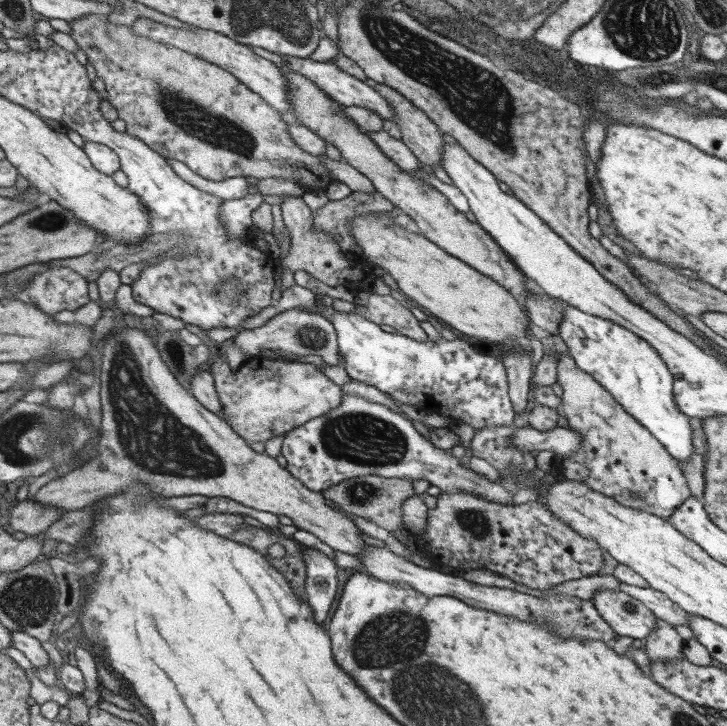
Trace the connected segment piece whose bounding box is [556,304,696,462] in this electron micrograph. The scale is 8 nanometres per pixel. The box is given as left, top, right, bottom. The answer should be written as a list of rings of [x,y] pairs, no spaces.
[[[569,304],[558,325],[556,334],[567,345],[575,367],[592,376],[676,461],[687,462],[696,453],[691,445],[690,418],[677,409],[672,398],[672,376],[645,340],[607,318],[591,316]]]

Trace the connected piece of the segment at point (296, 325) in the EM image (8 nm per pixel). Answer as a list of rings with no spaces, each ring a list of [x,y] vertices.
[[[291,308],[273,315],[262,326],[239,331],[230,340],[243,354],[243,362],[259,356],[261,348],[300,355],[301,357],[319,356],[321,363],[326,366],[335,366],[339,362],[336,330],[329,320],[319,312],[307,312],[303,309]]]

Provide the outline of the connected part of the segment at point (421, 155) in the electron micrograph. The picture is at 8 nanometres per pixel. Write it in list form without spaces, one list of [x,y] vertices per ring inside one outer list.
[[[340,52],[335,55],[333,61],[331,62],[334,65],[337,65],[339,69],[343,72],[346,72],[349,76],[364,82],[366,85],[369,85],[373,90],[377,91],[383,99],[387,100],[387,103],[391,105],[393,109],[393,117],[395,117],[395,125],[399,127],[401,131],[401,142],[411,150],[411,153],[417,158],[420,163],[427,164],[427,166],[440,166],[442,153],[444,152],[443,142],[446,140],[446,134],[442,133],[434,122],[431,122],[430,118],[427,118],[427,115],[424,112],[421,112],[417,107],[413,106],[409,100],[404,96],[401,96],[393,88],[385,86],[384,84],[377,84],[374,80],[367,78],[364,72],[355,64],[352,60],[349,60],[345,55]]]

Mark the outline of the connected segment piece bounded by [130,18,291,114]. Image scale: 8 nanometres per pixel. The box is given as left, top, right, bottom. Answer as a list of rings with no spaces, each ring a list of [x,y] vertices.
[[[137,18],[133,20],[131,32],[137,36],[145,36],[153,42],[167,44],[189,52],[201,60],[207,60],[219,68],[223,68],[230,72],[241,84],[244,84],[249,90],[258,94],[267,104],[271,105],[278,113],[291,112],[291,104],[289,104],[289,92],[287,92],[287,82],[285,76],[281,74],[281,69],[278,68],[271,61],[257,56],[251,51],[251,47],[239,44],[224,34],[209,30],[209,29],[183,29],[175,28],[175,26],[165,26],[159,22],[153,22],[147,18]]]

